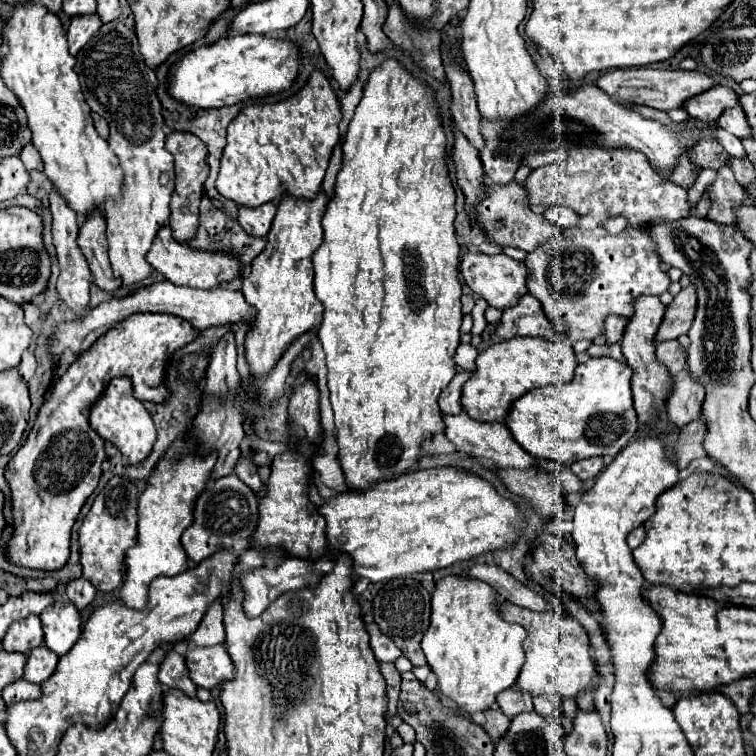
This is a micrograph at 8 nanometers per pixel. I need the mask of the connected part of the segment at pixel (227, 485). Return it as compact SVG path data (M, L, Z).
M234 473L228 477L220 477L212 481L208 489L196 499L196 515L194 523L184 531L182 545L186 555L200 563L220 549L246 549L250 535L258 525L258 497L240 481Z

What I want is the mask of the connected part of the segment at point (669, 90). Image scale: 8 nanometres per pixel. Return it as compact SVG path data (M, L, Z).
M640 67L640 69L616 69L616 71L608 71L608 73L604 73L598 79L596 85L602 91L606 91L610 97L614 97L618 103L632 101L632 103L638 103L638 105L648 105L652 109L670 111L670 109L684 107L684 103L690 97L694 97L698 93L704 93L706 89L712 89L716 83L714 83L712 77L708 77L706 73L700 73L700 71L684 71L684 69L664 71L664 69Z

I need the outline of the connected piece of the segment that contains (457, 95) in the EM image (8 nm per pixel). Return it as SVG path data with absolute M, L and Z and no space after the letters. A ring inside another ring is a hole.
M444 63L446 69L446 77L452 85L452 115L456 121L456 127L464 133L464 137L468 137L468 141L482 151L482 147L486 145L486 139L482 135L482 117L478 113L478 103L474 97L474 89L472 89L472 79L454 69L454 63Z

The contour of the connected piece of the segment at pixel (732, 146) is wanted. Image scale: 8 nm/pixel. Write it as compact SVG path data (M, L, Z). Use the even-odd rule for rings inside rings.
M714 131L714 137L722 143L722 147L728 151L730 157L746 159L746 153L744 153L744 147L742 147L740 139L724 139L724 133L718 133L718 131Z

